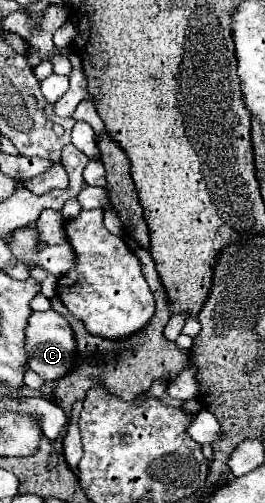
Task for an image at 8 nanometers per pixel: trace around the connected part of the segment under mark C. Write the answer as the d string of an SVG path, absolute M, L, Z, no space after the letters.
M44 311L44 313L32 313L28 327L26 327L26 351L30 355L30 369L42 375L46 381L56 381L68 375L74 369L74 357L76 357L76 337L68 321L56 313L56 311Z

